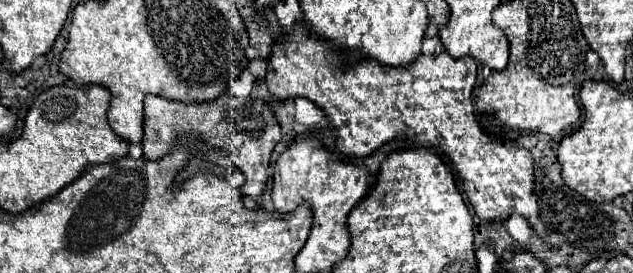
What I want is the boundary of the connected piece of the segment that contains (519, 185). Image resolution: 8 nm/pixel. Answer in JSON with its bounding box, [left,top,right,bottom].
[266,23,548,241]

